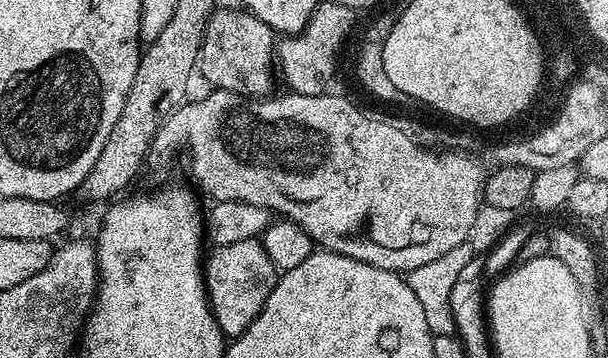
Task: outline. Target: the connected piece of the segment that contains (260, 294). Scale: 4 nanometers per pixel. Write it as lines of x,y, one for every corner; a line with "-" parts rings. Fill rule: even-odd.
243,239
243,243
216,246
203,265
205,291
209,294
209,308
217,326
226,338
241,337
263,311
271,291
277,286
279,270
267,255
264,244
257,239

